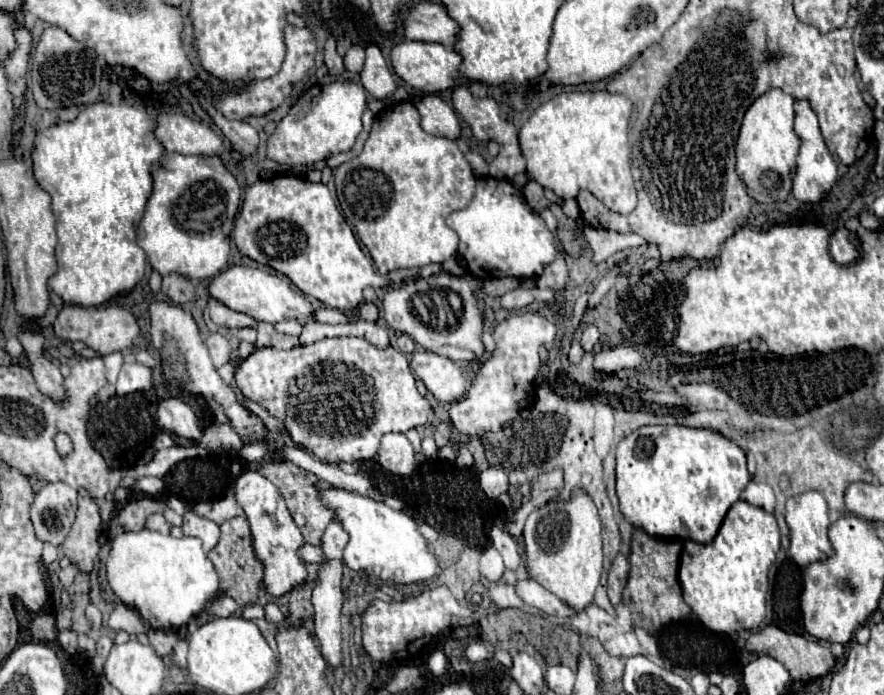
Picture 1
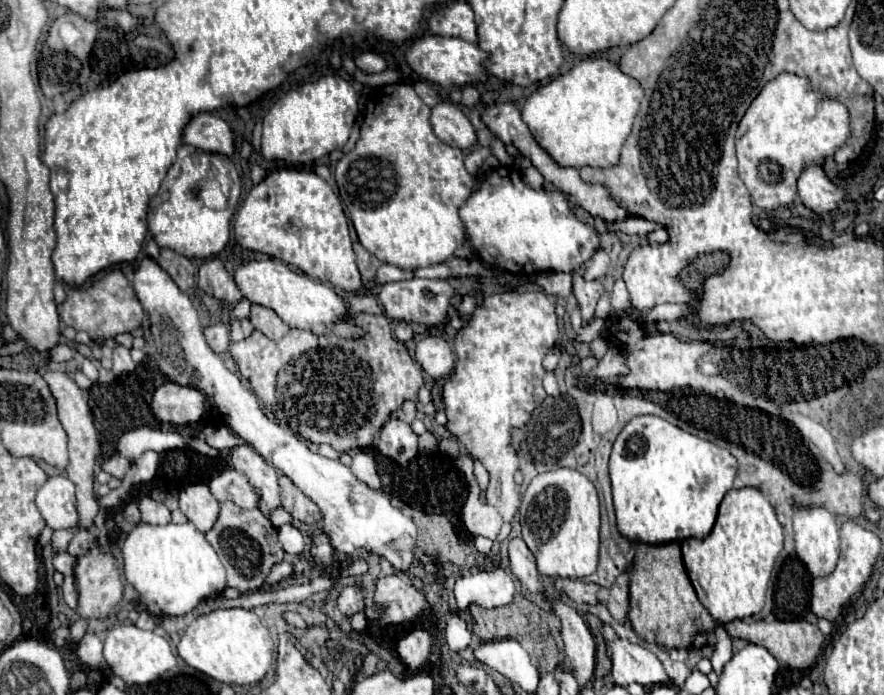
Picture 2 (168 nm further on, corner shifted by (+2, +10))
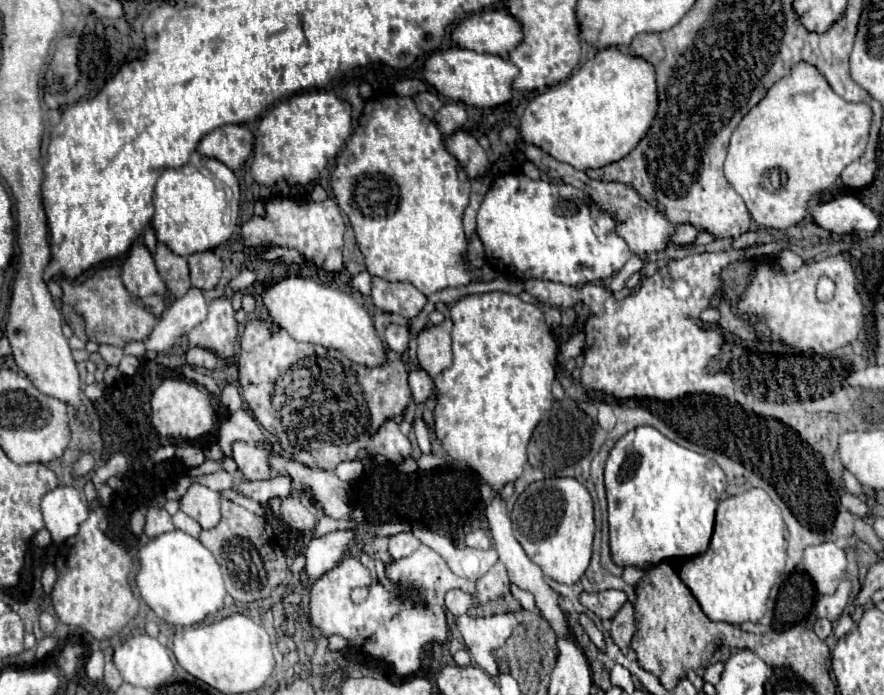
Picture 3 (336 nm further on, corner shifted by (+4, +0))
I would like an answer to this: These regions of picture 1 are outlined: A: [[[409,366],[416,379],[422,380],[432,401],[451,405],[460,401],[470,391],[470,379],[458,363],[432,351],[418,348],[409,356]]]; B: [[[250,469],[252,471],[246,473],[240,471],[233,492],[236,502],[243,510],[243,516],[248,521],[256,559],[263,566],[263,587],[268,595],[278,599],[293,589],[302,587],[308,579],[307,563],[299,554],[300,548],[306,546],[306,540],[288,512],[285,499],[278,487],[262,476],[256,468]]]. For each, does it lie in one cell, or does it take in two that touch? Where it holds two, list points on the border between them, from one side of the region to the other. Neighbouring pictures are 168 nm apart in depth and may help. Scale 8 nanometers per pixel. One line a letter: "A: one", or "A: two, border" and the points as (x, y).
A: one
B: one

